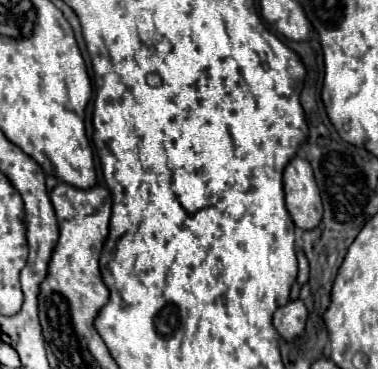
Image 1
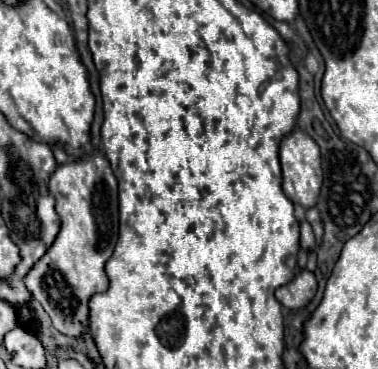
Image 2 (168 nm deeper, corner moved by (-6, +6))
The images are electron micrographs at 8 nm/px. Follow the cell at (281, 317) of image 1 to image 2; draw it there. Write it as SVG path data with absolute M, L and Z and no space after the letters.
M301 270L295 274L295 278L283 286L279 286L279 290L275 290L275 298L289 310L299 310L305 304L309 304L309 300L315 296L317 292L317 280L315 274L309 270Z

